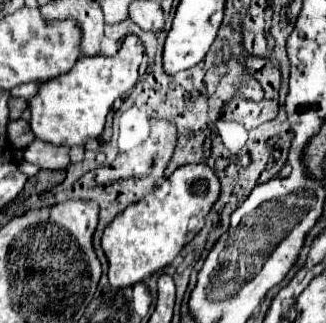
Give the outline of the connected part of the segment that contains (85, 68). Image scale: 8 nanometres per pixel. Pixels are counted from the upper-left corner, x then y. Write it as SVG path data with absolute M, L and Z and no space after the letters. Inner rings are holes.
M125 37L119 51L111 57L79 57L69 73L63 73L51 81L39 83L37 95L29 101L29 123L37 139L53 145L85 145L91 139L101 137L105 119L115 99L125 97L137 83L137 69L143 61L143 45L139 37Z

